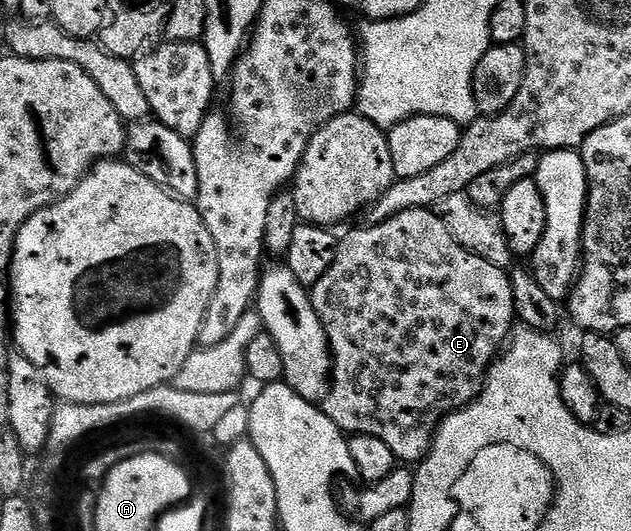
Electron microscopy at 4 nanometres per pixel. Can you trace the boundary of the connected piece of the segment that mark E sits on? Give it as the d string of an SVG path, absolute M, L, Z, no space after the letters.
M425 207L396 213L396 217L386 219L382 223L361 226L339 238L336 257L332 265L328 265L328 273L324 273L324 277L320 277L320 281L316 281L316 285L310 291L310 300L316 309L316 317L320 317L320 325L324 327L324 333L330 342L332 360L330 390L327 391L325 399L321 400L320 406L323 413L347 436L380 437L380 441L384 441L384 445L392 449L399 464L417 465L429 455L438 424L452 412L469 405L480 394L486 384L486 375L491 365L499 358L500 352L507 346L515 330L511 272L505 267L488 265L488 261L484 261L484 257L476 257L476 253L468 253L468 249L464 249L460 241L456 241L456 237L448 233L448 225L440 221L437 213Z

